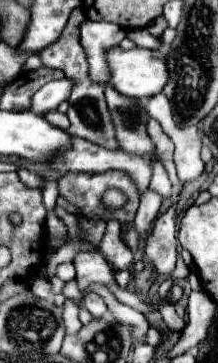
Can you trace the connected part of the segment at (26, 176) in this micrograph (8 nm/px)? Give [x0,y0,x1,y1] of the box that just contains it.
[18,168,44,188]

